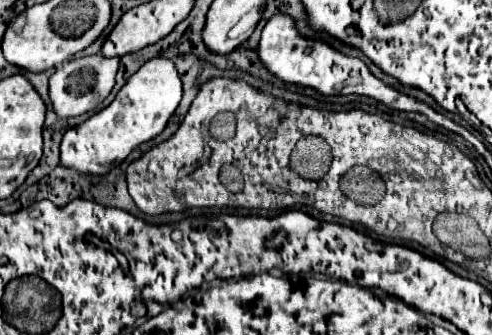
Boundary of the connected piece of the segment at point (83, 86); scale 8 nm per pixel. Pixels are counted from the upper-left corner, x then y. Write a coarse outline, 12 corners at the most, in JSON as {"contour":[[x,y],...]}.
{"contour":[[75,58],[55,68],[57,116],[93,112],[113,90],[119,58]]}

